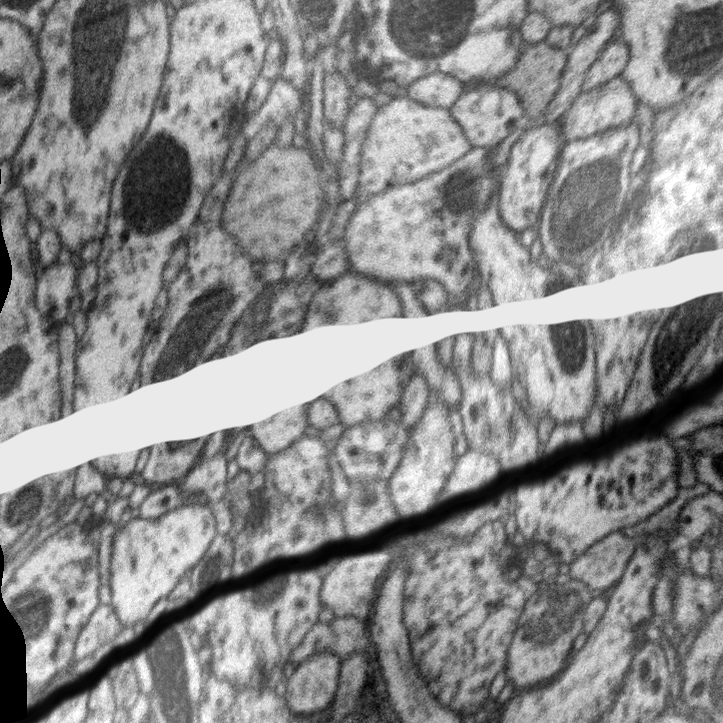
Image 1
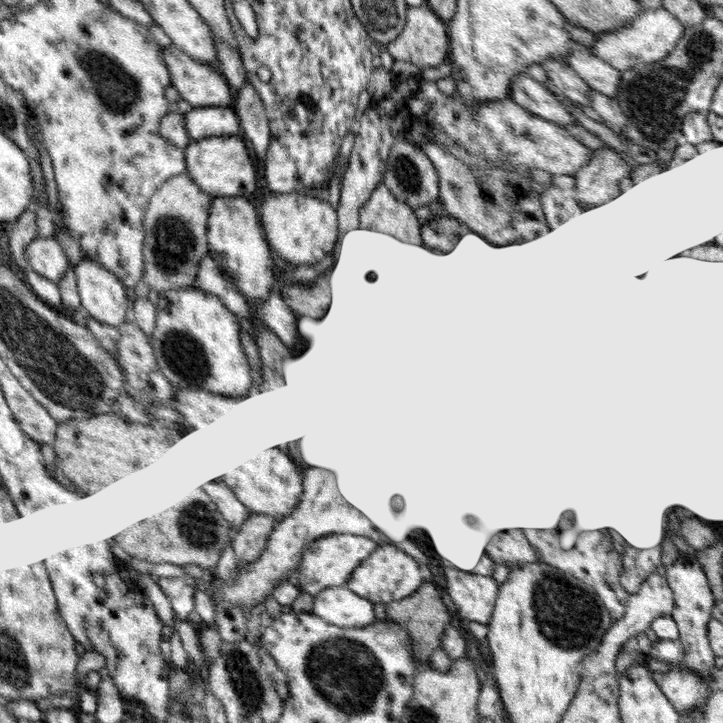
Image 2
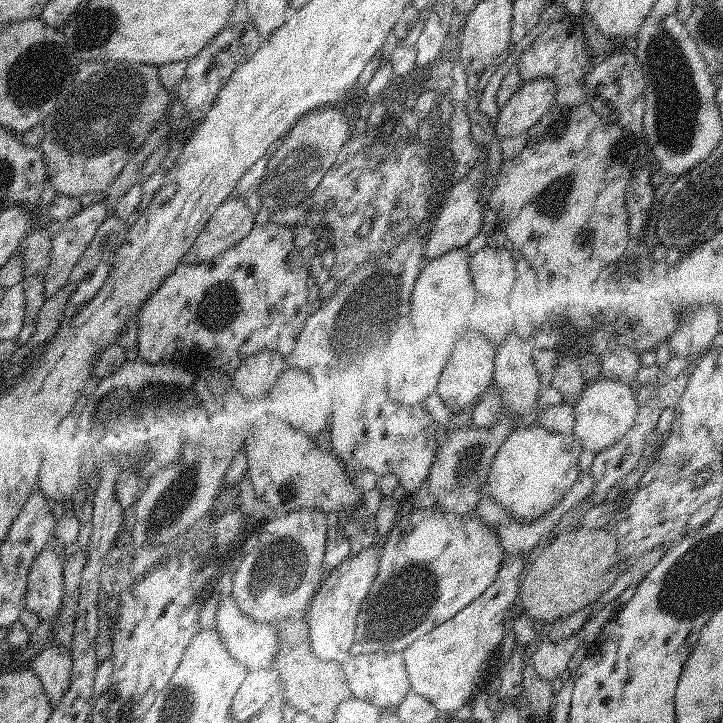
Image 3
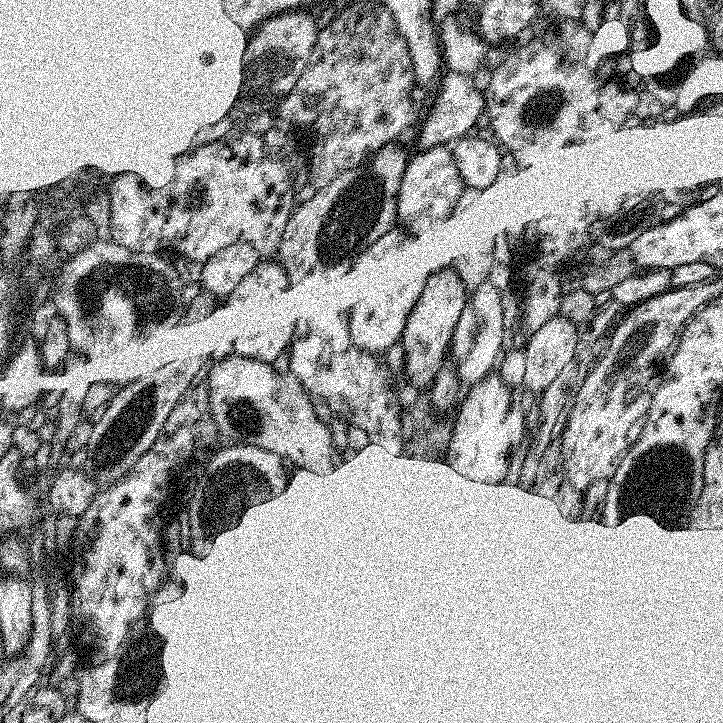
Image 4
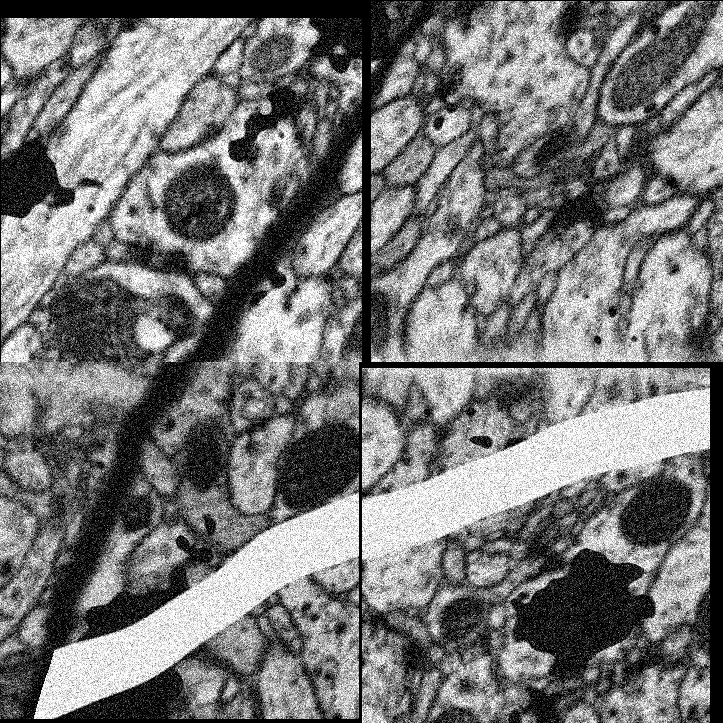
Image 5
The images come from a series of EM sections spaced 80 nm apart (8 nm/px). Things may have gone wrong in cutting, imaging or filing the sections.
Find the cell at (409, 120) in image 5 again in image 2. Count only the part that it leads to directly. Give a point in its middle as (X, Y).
(222, 169)

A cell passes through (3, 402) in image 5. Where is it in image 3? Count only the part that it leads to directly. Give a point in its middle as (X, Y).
(45, 595)

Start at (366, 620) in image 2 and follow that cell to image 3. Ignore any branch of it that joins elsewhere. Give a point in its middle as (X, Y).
(416, 711)

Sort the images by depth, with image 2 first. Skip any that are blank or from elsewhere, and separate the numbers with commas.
2, 1, 4, 3, 5

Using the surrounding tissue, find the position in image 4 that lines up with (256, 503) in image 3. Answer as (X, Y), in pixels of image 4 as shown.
(205, 424)

